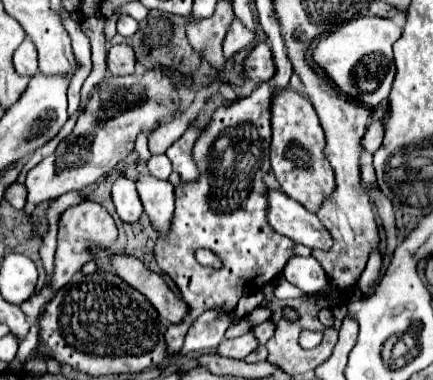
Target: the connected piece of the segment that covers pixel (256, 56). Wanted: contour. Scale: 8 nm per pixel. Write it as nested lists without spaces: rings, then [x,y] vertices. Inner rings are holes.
[[[258,42],[250,50],[250,54],[244,60],[244,74],[254,82],[255,88],[274,76],[274,62],[270,46],[266,42]]]

